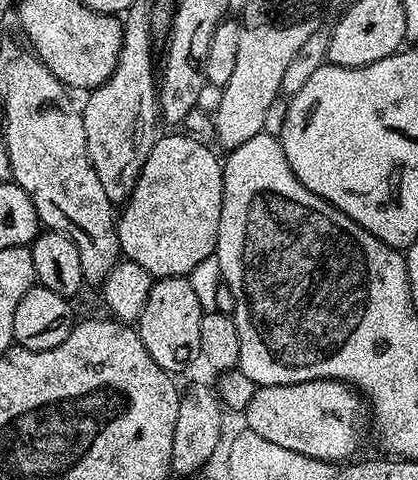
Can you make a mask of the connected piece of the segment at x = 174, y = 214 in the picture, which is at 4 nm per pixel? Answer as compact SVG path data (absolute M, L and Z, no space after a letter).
M159 135L155 144L152 146L151 153L148 154L147 160L143 164L142 174L138 179L138 183L131 193L127 207L121 209L120 215L116 220L118 229L118 247L121 255L127 260L134 260L140 266L144 266L144 270L150 272L151 277L161 278L163 276L186 276L200 262L204 262L204 258L215 255L218 246L218 231L220 230L220 210L222 209L222 164L220 160L214 157L214 152L210 148L205 148L198 140L193 140L190 136L164 136Z

